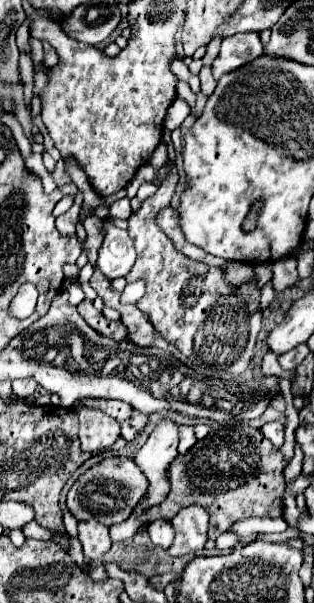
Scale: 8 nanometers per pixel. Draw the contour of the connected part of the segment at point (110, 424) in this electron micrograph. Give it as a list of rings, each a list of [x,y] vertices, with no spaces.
[[[78,407],[74,409],[80,415],[80,441],[82,441],[82,451],[88,453],[98,453],[108,449],[114,441],[120,437],[120,425],[116,419],[110,416],[104,416],[100,411]]]

